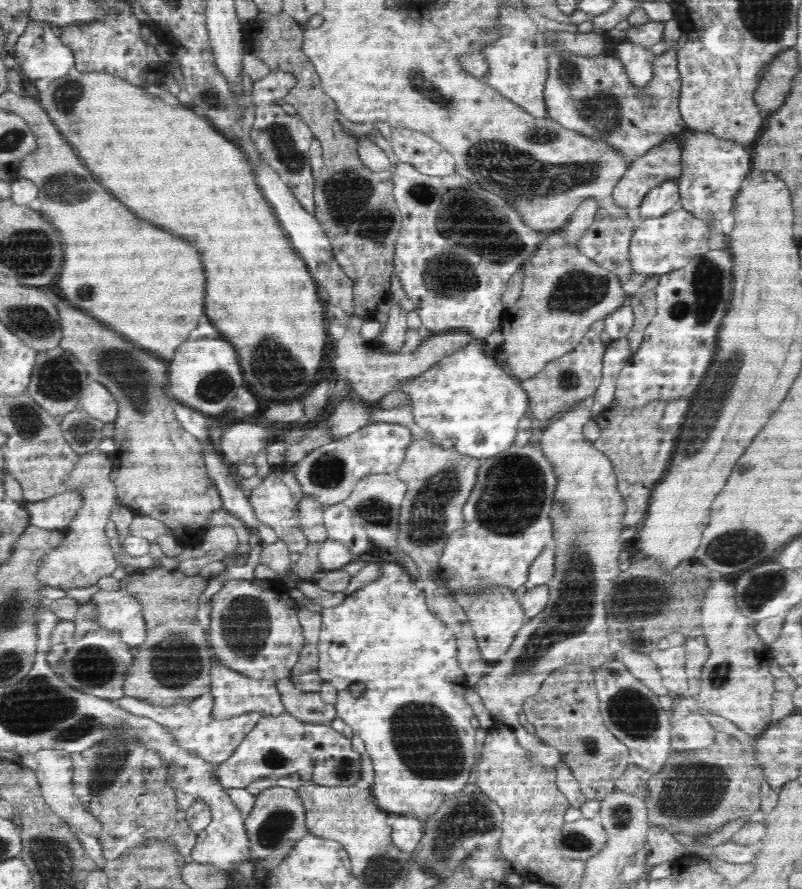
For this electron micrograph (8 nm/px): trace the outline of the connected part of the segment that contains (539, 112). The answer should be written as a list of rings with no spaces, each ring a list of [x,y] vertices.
[[[504,2],[500,8],[500,38],[488,46],[484,46],[481,54],[488,64],[488,74],[482,78],[484,83],[494,87],[500,95],[512,100],[516,105],[528,110],[534,118],[549,118],[544,102],[544,91],[548,76],[548,52],[544,33],[526,11]]]

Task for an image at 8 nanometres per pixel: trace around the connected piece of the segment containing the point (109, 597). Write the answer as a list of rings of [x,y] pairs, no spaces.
[[[126,588],[116,591],[99,589],[90,601],[99,612],[95,618],[98,628],[113,630],[134,650],[145,641],[148,634],[140,603]]]

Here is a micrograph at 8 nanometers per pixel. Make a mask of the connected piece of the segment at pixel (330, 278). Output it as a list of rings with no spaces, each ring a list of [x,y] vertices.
[[[337,259],[318,265],[318,286],[324,286],[332,304],[339,306],[350,315],[353,314],[353,281],[338,265]]]

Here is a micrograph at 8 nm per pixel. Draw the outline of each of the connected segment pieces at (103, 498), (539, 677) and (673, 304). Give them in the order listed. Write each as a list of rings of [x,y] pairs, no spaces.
[[[96,450],[96,452],[79,455],[74,471],[65,479],[63,486],[65,490],[77,490],[81,494],[83,505],[78,509],[77,515],[71,520],[67,530],[74,530],[74,532],[86,532],[88,528],[104,530],[112,509],[118,502],[117,488],[112,482],[111,473],[112,463],[107,453]]]
[[[577,403],[574,406],[574,410],[566,412],[556,422],[545,424],[540,438],[542,453],[553,463],[558,478],[552,512],[548,516],[553,529],[552,548],[556,550],[556,574],[548,580],[550,602],[544,612],[534,616],[522,626],[522,630],[518,630],[510,650],[498,662],[490,664],[492,672],[478,680],[474,689],[496,722],[514,726],[518,730],[518,743],[530,750],[536,764],[556,766],[556,786],[566,795],[572,808],[580,809],[587,798],[582,794],[570,767],[560,760],[560,752],[528,733],[523,726],[518,728],[518,713],[524,701],[540,690],[550,672],[566,664],[583,664],[598,670],[606,662],[616,660],[616,652],[608,652],[610,640],[606,638],[608,628],[604,598],[610,594],[621,573],[618,556],[622,546],[618,546],[618,538],[622,534],[622,514],[626,508],[622,506],[610,460],[600,450],[582,452],[582,442],[590,446],[590,442],[582,438],[582,428],[590,420],[591,408],[578,407]]]
[[[710,249],[684,268],[658,277],[656,314],[646,327],[640,348],[616,379],[616,400],[629,410],[658,400],[667,403],[695,395],[713,361],[717,332],[732,298],[732,257],[728,249]]]

